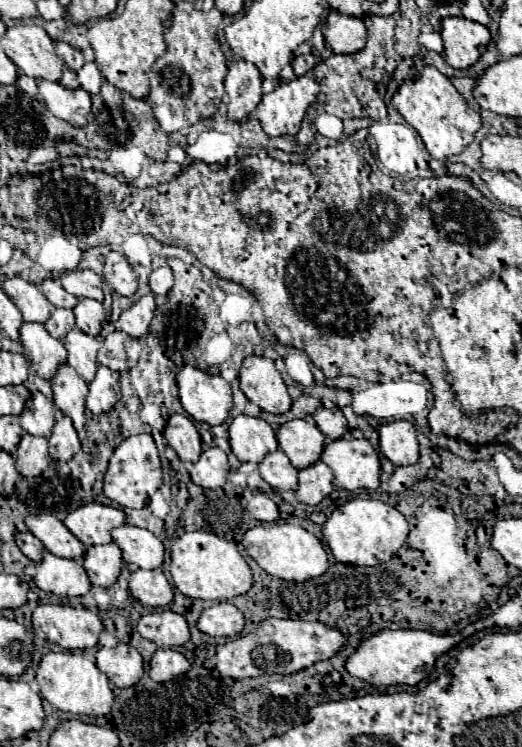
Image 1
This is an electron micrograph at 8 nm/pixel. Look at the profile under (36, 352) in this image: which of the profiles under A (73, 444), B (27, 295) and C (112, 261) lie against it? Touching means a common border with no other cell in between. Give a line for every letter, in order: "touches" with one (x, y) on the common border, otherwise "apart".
A: apart
B: touches (34, 321)
C: apart

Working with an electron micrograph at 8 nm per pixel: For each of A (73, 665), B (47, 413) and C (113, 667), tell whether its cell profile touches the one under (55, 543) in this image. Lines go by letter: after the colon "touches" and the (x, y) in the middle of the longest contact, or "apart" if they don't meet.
A: apart
B: apart
C: apart

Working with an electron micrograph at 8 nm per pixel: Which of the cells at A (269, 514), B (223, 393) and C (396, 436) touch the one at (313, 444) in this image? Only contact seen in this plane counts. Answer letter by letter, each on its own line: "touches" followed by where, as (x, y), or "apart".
A: apart
B: apart
C: apart

